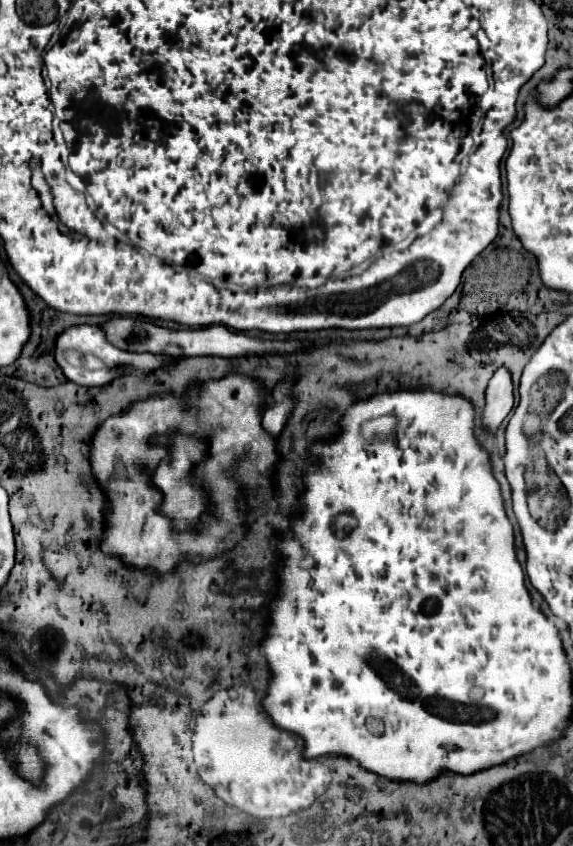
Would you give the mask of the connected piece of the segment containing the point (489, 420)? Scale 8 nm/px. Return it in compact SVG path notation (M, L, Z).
M499 369L487 387L485 393L485 409L481 417L481 427L487 433L495 433L503 419L513 409L513 383L507 369Z

